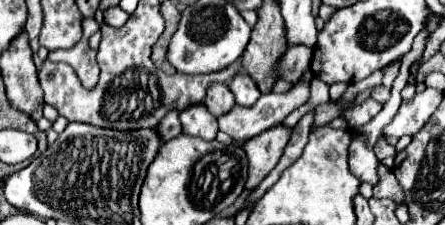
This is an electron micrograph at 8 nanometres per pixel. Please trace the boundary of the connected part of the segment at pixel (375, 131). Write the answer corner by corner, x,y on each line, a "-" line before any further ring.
425,25
423,31
417,35
417,39
415,39
415,43
413,43
413,49
402,57
399,75
393,82
391,97
389,97
389,101
383,105
383,111
377,113
377,117
375,117
371,123
367,123
365,127
359,127
359,129
353,133
353,141
351,141
351,147
349,147
349,165
351,165
353,175
357,175
361,181
369,183
371,187
377,185
377,167
379,167
379,161
377,161
377,157
375,157
375,153
373,153
373,145
375,145
375,141
383,135
383,127
385,127
385,125
395,117
395,113
399,111
399,105
401,105
401,102
403,101
401,91
407,83
409,69
411,65
417,61
417,57
423,55
425,45
427,45
427,25

